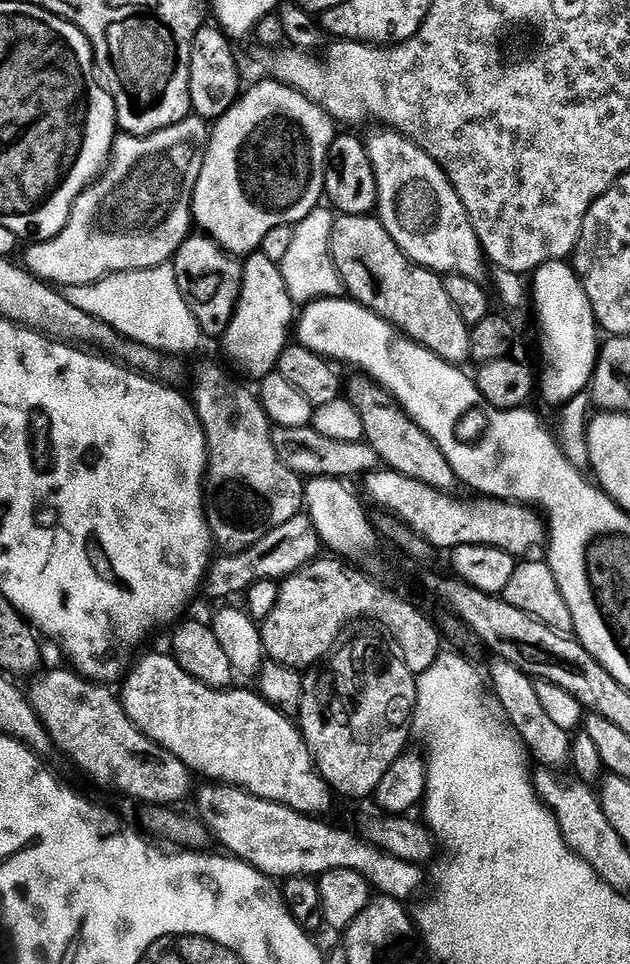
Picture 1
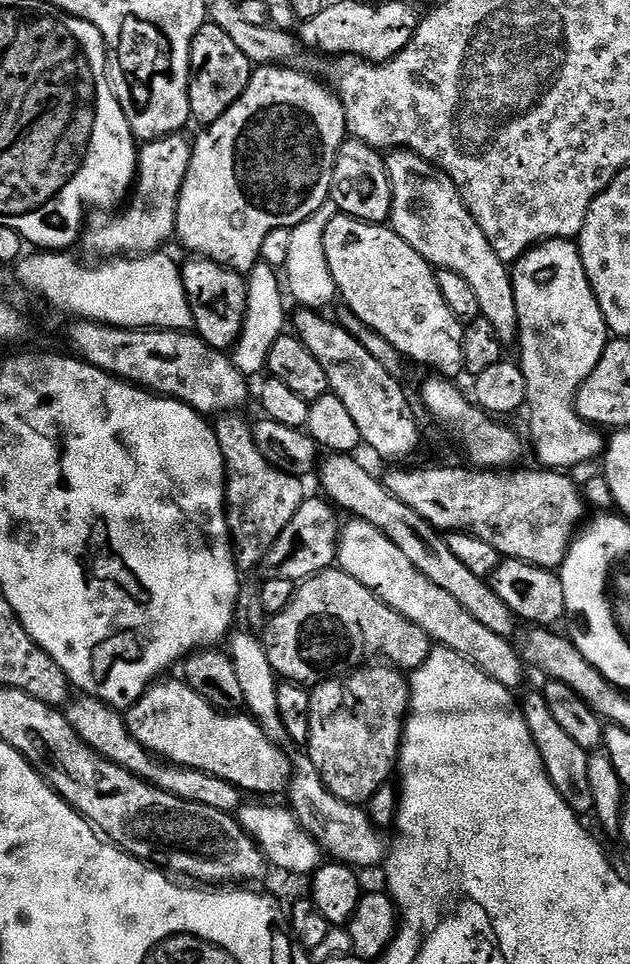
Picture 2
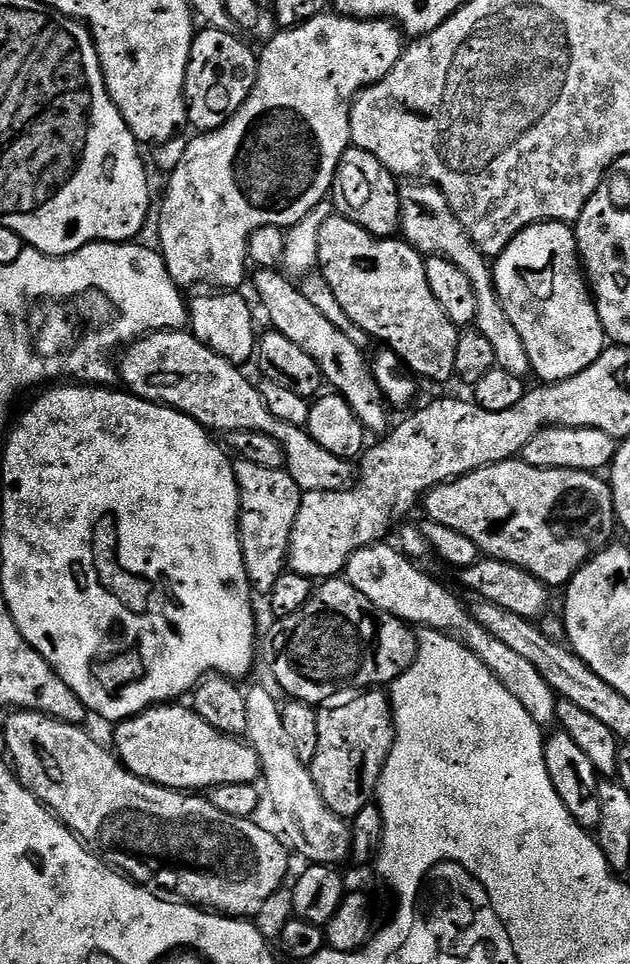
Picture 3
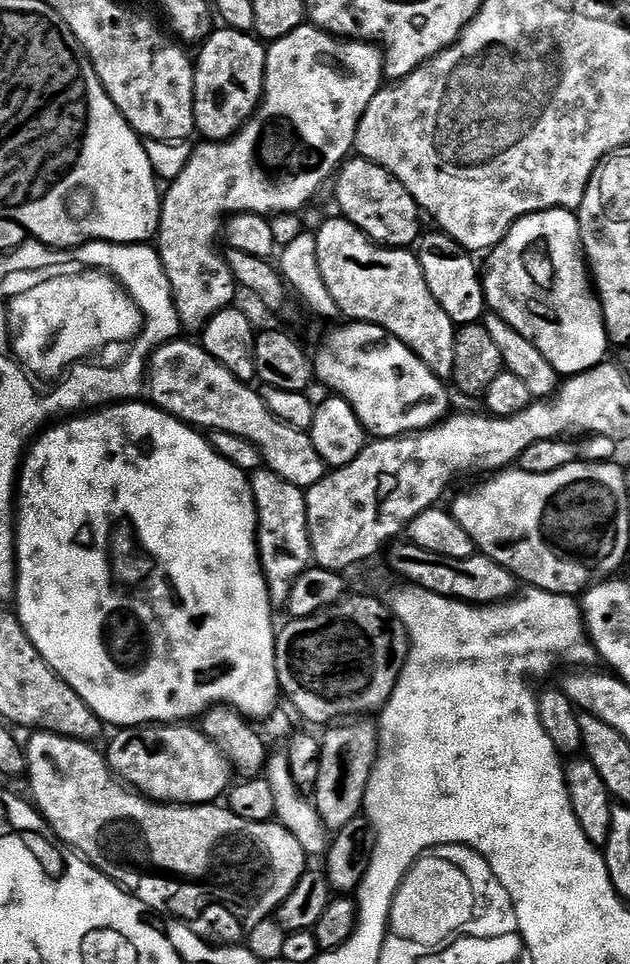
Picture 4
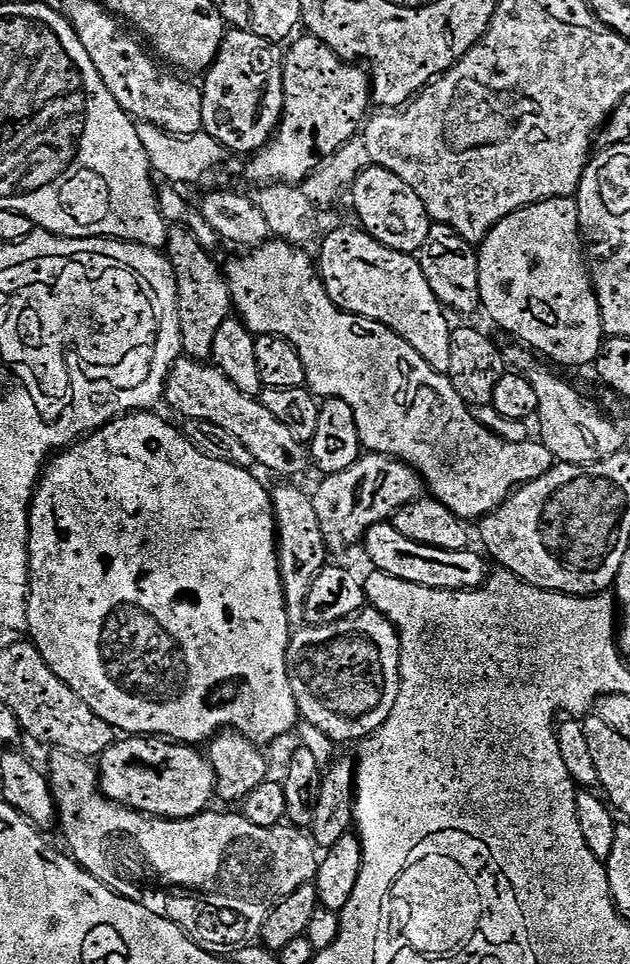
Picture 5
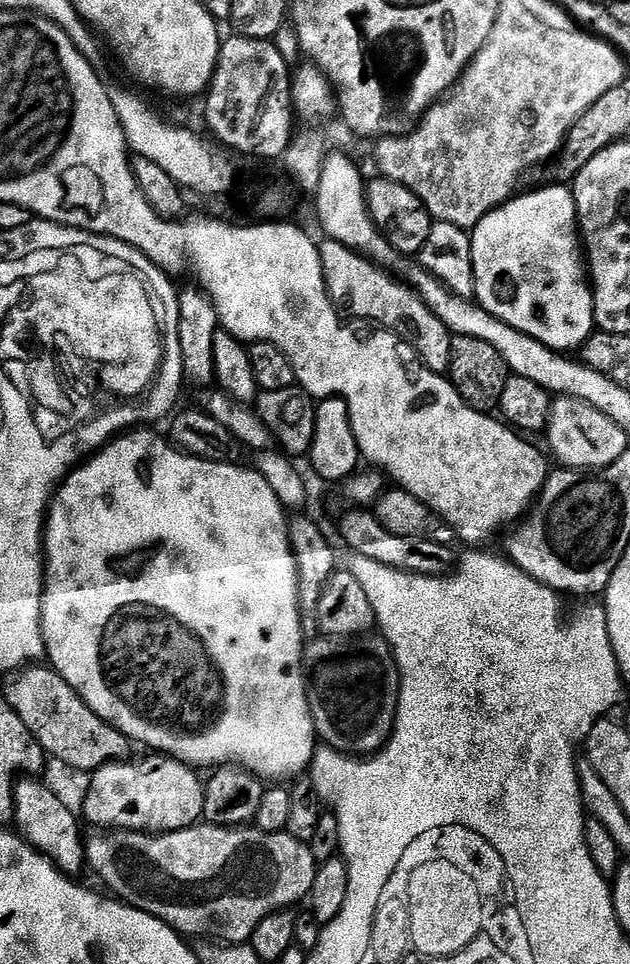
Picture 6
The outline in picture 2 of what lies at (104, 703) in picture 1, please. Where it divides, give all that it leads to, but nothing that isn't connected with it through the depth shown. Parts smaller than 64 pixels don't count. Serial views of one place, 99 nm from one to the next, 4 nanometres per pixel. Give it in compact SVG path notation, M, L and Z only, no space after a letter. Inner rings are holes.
M80 694L77 697L77 700L75 697L67 705L68 722L76 731L78 738L102 758L134 774L139 780L153 784L158 790L166 794L174 794L174 798L194 802L198 806L210 806L210 810L222 810L229 814L235 813L241 807L242 793L238 786L226 782L226 778L218 778L214 774L206 774L193 768L181 768L179 765L169 764L160 757L153 756L133 738L125 717L117 709L102 703L101 700L95 700L92 696Z

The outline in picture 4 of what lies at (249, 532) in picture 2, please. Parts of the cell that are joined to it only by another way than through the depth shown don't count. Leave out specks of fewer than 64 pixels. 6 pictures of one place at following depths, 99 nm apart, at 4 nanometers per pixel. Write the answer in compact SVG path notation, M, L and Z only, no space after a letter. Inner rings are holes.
M267 470L251 473L250 479L256 503L256 545L260 551L260 565L268 583L273 609L284 610L294 582L298 582L300 575L314 564L308 533L306 492Z

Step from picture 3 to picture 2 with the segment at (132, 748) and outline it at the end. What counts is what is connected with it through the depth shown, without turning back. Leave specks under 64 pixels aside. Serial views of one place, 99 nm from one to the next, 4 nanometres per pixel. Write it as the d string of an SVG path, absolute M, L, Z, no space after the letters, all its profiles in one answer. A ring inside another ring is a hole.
M157 679L126 712L130 734L145 750L169 764L226 778L244 794L257 792L257 797L268 798L264 796L287 789L290 762L284 758L285 749L274 743L251 716L219 712L194 694L183 679L168 679Z

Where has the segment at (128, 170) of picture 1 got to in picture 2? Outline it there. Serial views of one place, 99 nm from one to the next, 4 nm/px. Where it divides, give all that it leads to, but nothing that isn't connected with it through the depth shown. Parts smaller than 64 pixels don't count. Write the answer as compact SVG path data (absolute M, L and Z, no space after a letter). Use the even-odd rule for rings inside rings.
M184 134L163 136L161 140L149 140L139 149L136 166L136 182L126 203L109 220L87 229L82 236L84 252L96 258L135 258L156 254L169 239L176 235L178 198L182 194L182 182L186 182L186 170L190 170L192 144Z

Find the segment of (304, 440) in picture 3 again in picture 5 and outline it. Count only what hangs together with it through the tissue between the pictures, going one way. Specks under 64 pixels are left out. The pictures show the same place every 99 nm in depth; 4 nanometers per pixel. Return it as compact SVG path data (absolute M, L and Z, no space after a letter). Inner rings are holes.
M181 358L174 362L174 366L168 371L168 381L164 384L163 399L176 412L181 412L184 420L205 420L214 422L214 426L222 426L234 438L239 438L242 446L254 454L256 464L259 467L269 468L277 472L280 478L296 478L307 468L310 468L310 452L305 445L298 441L262 406L259 399L247 396L222 374L220 369L209 366L196 358ZM206 364L206 365L204 365ZM208 367L208 368L207 368Z

